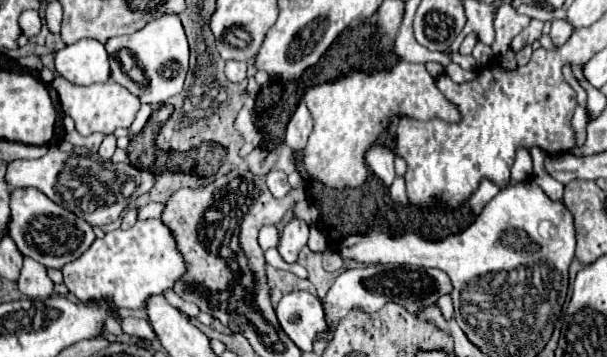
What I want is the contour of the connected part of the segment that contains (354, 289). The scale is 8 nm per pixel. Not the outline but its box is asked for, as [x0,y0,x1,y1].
[316,265,452,341]

